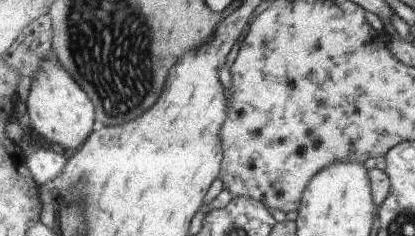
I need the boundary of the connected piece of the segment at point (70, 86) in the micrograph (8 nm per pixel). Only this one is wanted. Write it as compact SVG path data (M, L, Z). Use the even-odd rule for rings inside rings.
M58 59L44 62L39 73L32 79L24 114L26 128L32 129L47 142L66 151L82 148L94 129L94 103L77 81L72 79L72 75L64 71Z

